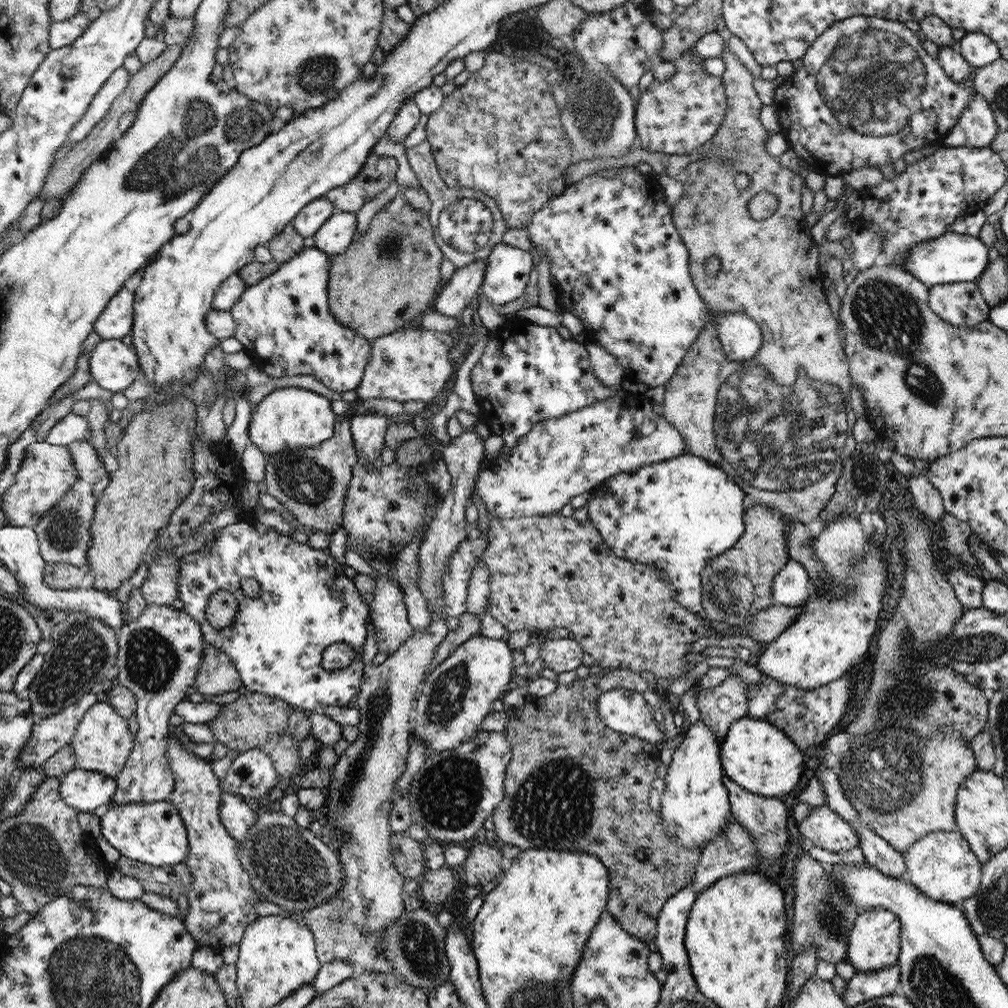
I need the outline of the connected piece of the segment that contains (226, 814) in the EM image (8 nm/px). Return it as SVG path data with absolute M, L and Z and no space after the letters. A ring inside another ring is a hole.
M229 792L223 794L221 820L237 841L244 840L248 836L248 832L257 822L257 817L251 802Z

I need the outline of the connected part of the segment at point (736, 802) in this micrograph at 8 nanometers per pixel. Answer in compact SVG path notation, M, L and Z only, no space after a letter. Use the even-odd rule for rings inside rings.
M726 774L723 776L723 784L730 793L732 820L738 821L744 828L748 828L749 832L752 832L759 850L757 856L774 863L783 856L784 846L788 845L788 832L786 831L788 809L779 797L765 797L748 792Z

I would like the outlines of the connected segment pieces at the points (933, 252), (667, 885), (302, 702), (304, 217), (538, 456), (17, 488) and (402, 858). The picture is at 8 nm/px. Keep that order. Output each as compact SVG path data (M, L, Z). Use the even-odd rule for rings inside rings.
M948 231L939 237L913 244L905 256L903 268L928 287L936 284L976 282L993 255L996 255L994 249L986 247L979 238Z
M601 668L592 669L588 677L577 679L569 685L559 683L554 692L546 697L529 697L526 705L521 706L517 711L516 718L509 719L507 722L508 728L505 734L508 740L513 744L513 752L511 763L507 766L507 796L498 807L495 808L492 814L492 822L494 822L494 830L496 834L508 844L518 846L522 851L528 848L545 848L546 850L569 850L570 852L587 852L598 856L603 861L603 865L610 873L610 899L607 901L607 912L618 918L622 928L635 937L637 940L644 940L644 943L655 941L658 935L658 921L660 912L663 911L667 901L691 883L697 864L703 854L703 849L700 847L690 847L685 849L677 845L668 835L661 823L661 814L648 806L648 796L652 790L652 780L656 776L656 768L660 768L660 751L654 743L628 736L626 733L616 732L615 729L608 728L600 718L598 711L598 701L604 692L612 689L627 689L644 694L648 685L640 674L626 668Z
M240 520L216 531L209 550L194 551L180 559L179 598L184 602L183 611L194 617L203 631L207 644L220 647L234 661L240 671L243 685L250 693L259 692L276 696L288 705L320 711L324 706L348 706L352 696L360 690L362 678L362 644L366 640L367 601L360 596L355 582L346 578L342 564L338 564L328 548L312 548L308 543L294 541L262 523ZM242 578L255 578L262 591L260 597L248 597L240 588ZM216 591L228 591L238 599L233 623L218 630L207 619L208 601ZM334 643L352 645L357 658L351 666L341 670L327 670L322 665L323 651Z
M320 197L303 207L293 221L294 229L304 238L314 236L335 213L335 205L325 197Z
M616 395L536 424L509 456L482 464L473 495L484 501L489 518L554 515L574 496L587 495L611 476L686 454L682 434L664 416L652 412L650 404L634 406Z
M47 441L36 442L27 448L25 461L16 478L16 483L2 498L7 524L32 528L37 527L48 512L66 499L66 495L72 491L79 479L76 460L70 448L56 446Z
M406 831L395 833L391 836L394 849L394 863L399 867L406 880L416 880L422 876L424 870L424 854L422 854L421 842L412 840Z

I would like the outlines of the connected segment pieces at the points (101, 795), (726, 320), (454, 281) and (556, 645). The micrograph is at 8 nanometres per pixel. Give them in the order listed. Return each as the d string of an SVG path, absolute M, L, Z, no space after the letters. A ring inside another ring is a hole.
M77 767L63 779L64 800L84 812L109 807L119 791L119 780L102 772Z
M724 313L716 335L730 361L748 361L763 345L762 329L751 317L742 313Z
M487 259L474 261L464 268L455 269L450 280L441 289L441 294L433 304L433 310L444 316L460 318L461 312L477 296L478 288L483 283Z
M571 637L545 641L540 647L540 657L544 659L544 667L558 674L575 671L582 664L582 646Z

